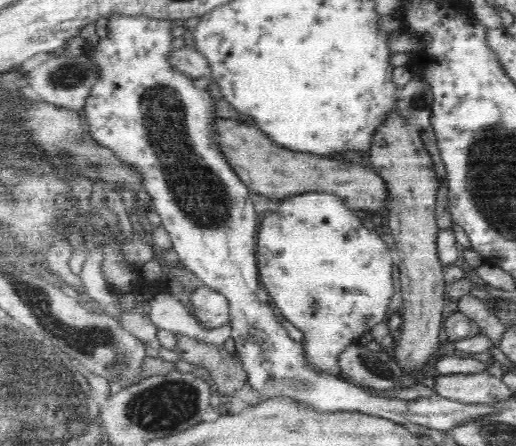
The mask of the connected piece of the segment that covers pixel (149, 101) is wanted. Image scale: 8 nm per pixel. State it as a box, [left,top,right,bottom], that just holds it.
[84,17,499,430]

